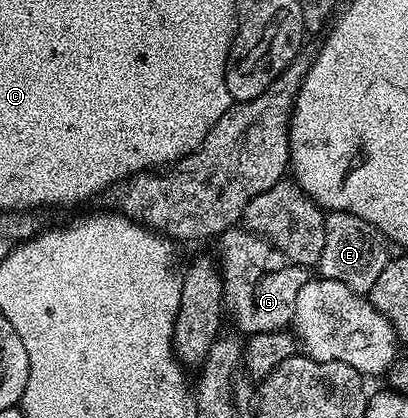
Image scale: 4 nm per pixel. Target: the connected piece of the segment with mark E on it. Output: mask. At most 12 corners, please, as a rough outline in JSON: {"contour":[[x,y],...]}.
{"contour":[[326,213],[316,269],[369,294],[391,242],[351,213]]}

